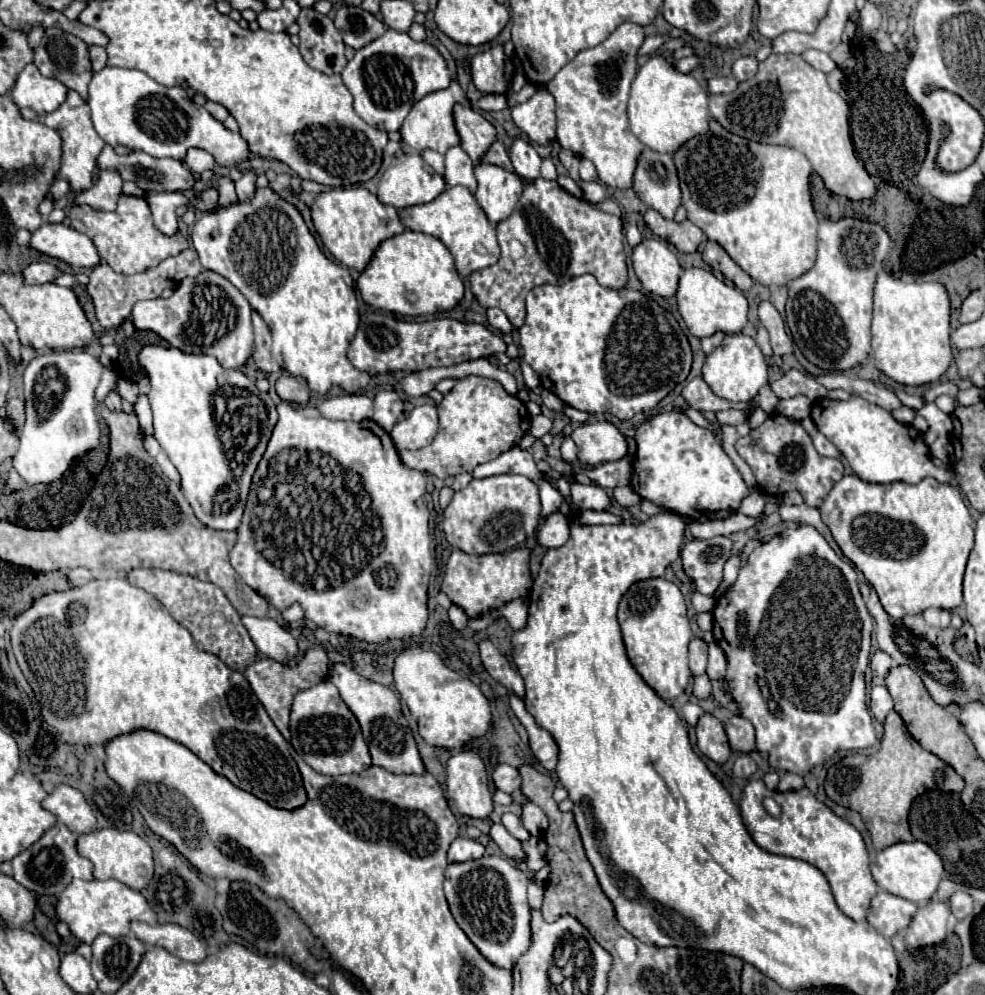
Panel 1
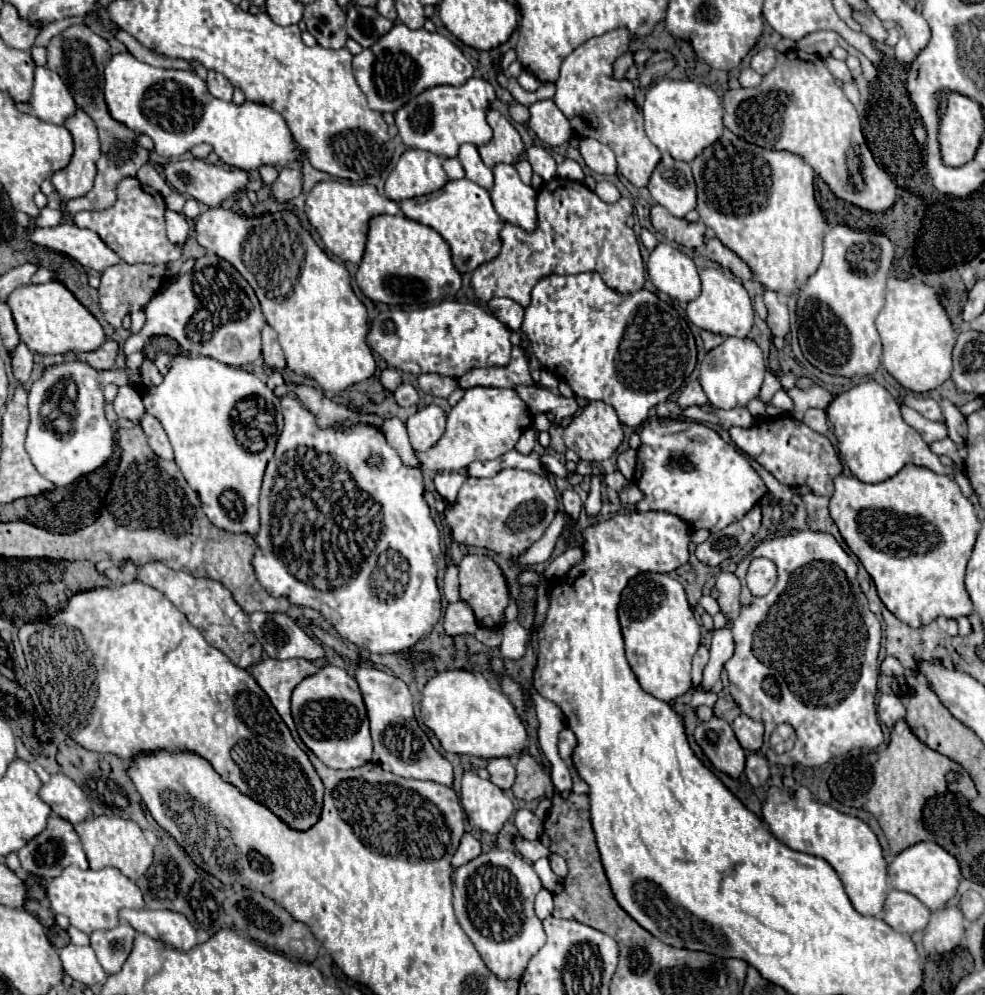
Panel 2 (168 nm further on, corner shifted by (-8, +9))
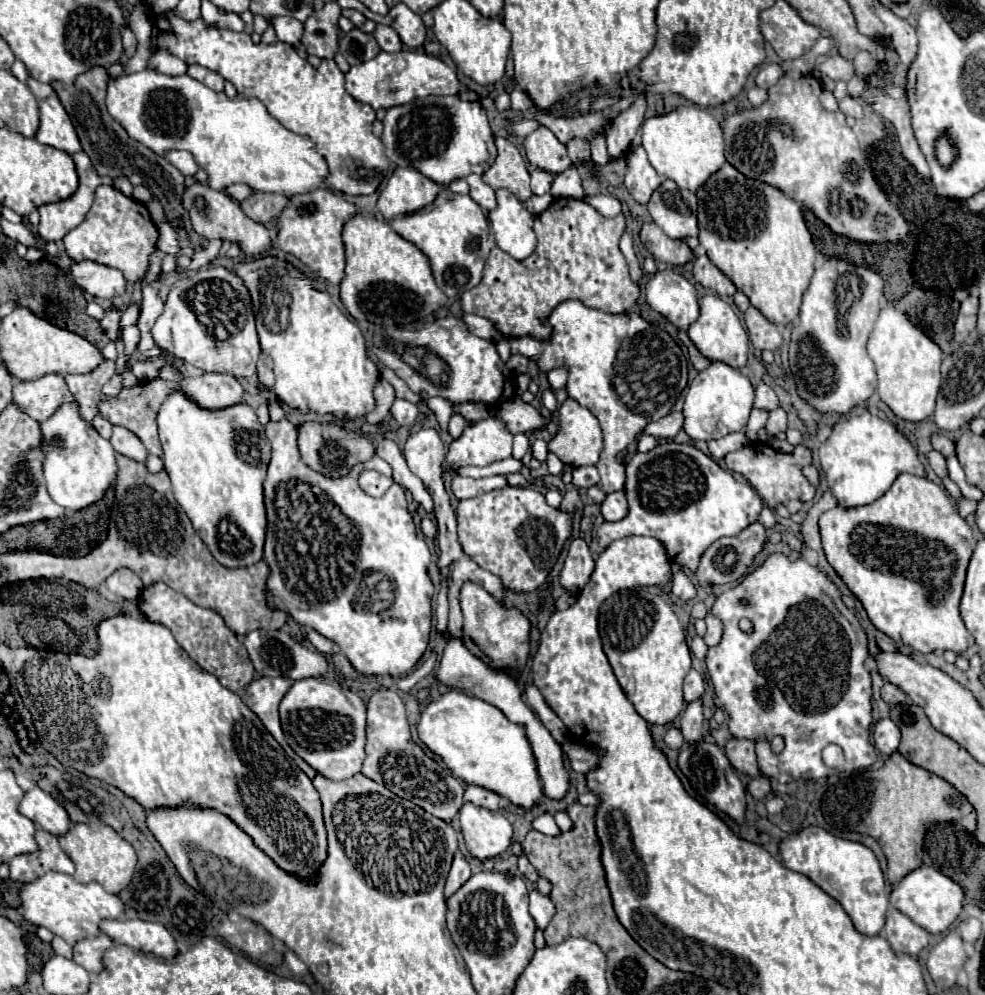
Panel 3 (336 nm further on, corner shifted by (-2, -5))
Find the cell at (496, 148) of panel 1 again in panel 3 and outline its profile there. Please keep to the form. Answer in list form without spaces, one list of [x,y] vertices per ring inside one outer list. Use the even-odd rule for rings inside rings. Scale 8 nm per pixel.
[[[547,193],[543,196],[533,195],[529,200],[524,202],[524,207],[533,215],[542,213],[553,202],[551,194]]]

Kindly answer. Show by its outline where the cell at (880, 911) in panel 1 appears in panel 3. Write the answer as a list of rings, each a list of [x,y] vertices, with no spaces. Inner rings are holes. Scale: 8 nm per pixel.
[[[890,910],[886,916],[886,924],[882,934],[890,942],[894,952],[916,956],[930,944],[930,934],[914,924],[906,914],[900,910]]]

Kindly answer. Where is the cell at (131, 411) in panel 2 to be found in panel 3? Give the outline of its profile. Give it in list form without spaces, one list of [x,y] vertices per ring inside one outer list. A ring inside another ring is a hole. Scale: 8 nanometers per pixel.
[[[114,426],[114,434],[110,438],[110,444],[114,446],[114,450],[118,454],[124,454],[132,460],[144,462],[148,456],[148,450],[144,448],[142,440],[138,440],[138,436],[134,436],[134,432],[130,432],[128,428],[122,426]]]

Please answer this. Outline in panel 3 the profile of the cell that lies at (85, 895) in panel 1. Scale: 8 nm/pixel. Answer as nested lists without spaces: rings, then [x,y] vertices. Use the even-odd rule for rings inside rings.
[[[48,872],[36,882],[30,882],[20,892],[22,916],[34,926],[44,926],[56,936],[64,938],[68,944],[76,944],[84,938],[94,938],[100,934],[100,922],[106,918],[122,918],[124,904],[116,894],[106,892],[100,884],[80,884],[68,874]]]

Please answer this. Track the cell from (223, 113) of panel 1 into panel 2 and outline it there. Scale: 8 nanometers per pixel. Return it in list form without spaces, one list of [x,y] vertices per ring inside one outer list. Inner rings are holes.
[[[208,70],[206,82],[208,82],[208,88],[212,90],[212,96],[216,96],[220,100],[226,100],[226,102],[232,100],[232,84],[228,82],[226,76],[222,76],[220,72]]]

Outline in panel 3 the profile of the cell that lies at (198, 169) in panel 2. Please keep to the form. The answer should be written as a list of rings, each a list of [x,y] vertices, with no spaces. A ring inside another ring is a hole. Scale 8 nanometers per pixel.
[[[192,182],[190,186],[186,186],[186,190],[182,194],[182,206],[190,216],[192,228],[202,238],[208,238],[208,240],[212,240],[212,238],[240,240],[240,246],[246,252],[246,258],[256,258],[256,256],[262,256],[264,252],[270,250],[270,234],[268,234],[268,230],[262,224],[250,220],[242,212],[240,204],[230,194],[226,194],[224,190],[214,190],[208,184]]]

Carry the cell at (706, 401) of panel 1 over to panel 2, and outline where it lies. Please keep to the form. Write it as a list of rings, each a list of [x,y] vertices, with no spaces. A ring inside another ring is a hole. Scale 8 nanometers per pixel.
[[[694,380],[690,384],[686,384],[686,388],[680,392],[676,404],[680,408],[688,408],[688,406],[704,406],[706,404],[706,398],[704,398],[704,392],[700,390],[700,382]]]

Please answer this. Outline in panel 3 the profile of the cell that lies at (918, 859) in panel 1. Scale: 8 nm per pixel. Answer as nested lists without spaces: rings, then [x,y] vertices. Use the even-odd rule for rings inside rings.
[[[920,866],[912,870],[898,884],[894,884],[890,892],[890,904],[932,934],[944,932],[958,918],[962,910],[962,902],[964,902],[962,888],[932,866]]]

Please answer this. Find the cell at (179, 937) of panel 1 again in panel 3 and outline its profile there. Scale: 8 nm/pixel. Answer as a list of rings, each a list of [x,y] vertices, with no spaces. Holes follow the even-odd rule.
[[[102,920],[100,930],[114,942],[142,950],[146,954],[154,954],[164,960],[178,956],[176,940],[162,924],[144,920]]]

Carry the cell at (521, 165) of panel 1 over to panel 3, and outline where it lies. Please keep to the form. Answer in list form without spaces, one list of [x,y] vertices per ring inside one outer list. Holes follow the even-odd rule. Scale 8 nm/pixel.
[[[536,168],[536,170],[530,172],[530,188],[532,188],[532,192],[536,196],[542,196],[542,194],[550,192],[552,180],[554,180],[554,176],[550,172],[546,172],[546,170],[538,170]]]

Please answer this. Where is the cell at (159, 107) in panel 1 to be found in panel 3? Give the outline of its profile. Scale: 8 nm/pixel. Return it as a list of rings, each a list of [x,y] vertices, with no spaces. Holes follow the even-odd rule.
[[[142,70],[134,74],[122,74],[108,82],[106,108],[118,124],[128,132],[130,138],[138,140],[158,156],[164,156],[170,150],[188,150],[200,168],[208,172],[208,184],[216,190],[226,190],[228,186],[242,182],[258,192],[282,192],[288,196],[310,192],[314,188],[326,188],[326,162],[314,150],[314,144],[308,138],[296,136],[284,128],[276,118],[268,114],[262,102],[238,98],[228,100],[226,94],[218,94],[206,88],[202,82],[184,76],[166,76],[156,70]]]

